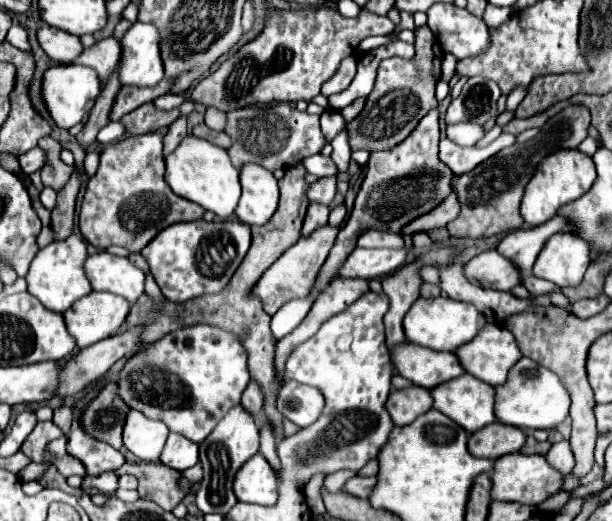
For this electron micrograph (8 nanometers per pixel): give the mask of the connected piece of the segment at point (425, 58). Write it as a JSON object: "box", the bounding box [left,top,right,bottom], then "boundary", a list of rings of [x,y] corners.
{"box":[348,26,444,150],"boundary":[[[428,26],[416,28],[416,56],[412,60],[404,58],[388,58],[382,60],[378,66],[378,78],[374,90],[366,98],[364,110],[348,122],[350,132],[350,146],[352,150],[390,150],[404,142],[410,132],[418,126],[418,122],[438,106],[434,96],[436,82],[440,80],[440,62],[444,58],[442,46],[436,42],[436,36]]]}

